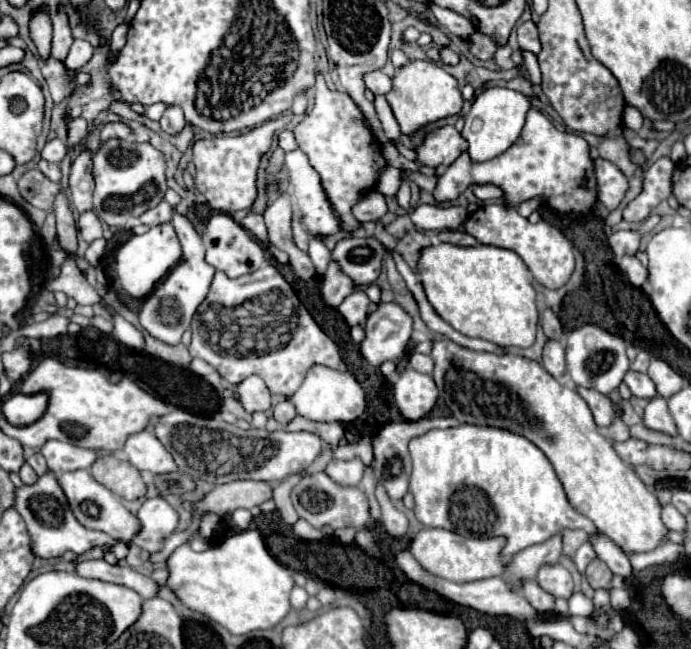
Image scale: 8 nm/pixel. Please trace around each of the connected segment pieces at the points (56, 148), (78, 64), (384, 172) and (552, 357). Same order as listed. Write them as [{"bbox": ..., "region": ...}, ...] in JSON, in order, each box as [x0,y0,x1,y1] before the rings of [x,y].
[{"bbox":[41,139,67,163],"region":[[[59,139],[47,141],[45,147],[41,149],[41,157],[47,161],[53,161],[53,163],[61,163],[61,159],[65,155],[67,155],[67,145],[65,145],[65,141],[59,141]]]},{"bbox":[63,39,93,71],"region":[[[75,39],[73,45],[71,45],[71,51],[67,55],[67,59],[63,61],[69,69],[73,71],[79,71],[83,65],[87,65],[87,61],[91,59],[93,55],[93,47],[87,43],[87,41],[81,41],[81,39]]]},{"bbox":[377,165,399,195],"region":[[[385,165],[381,171],[379,171],[379,179],[377,179],[377,189],[383,193],[383,195],[397,195],[397,189],[399,189],[399,169],[395,167],[389,167]]]},{"bbox":[543,339,565,375],"region":[[[549,339],[543,347],[543,367],[553,375],[565,375],[565,349],[563,343],[557,339]]]}]

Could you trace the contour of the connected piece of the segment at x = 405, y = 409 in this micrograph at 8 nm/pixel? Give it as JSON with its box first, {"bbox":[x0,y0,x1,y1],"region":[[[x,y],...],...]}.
{"bbox":[393,367,437,421],"region":[[[407,367],[401,373],[399,381],[393,385],[393,397],[397,409],[405,419],[419,421],[435,407],[437,401],[435,381],[431,375]]]}

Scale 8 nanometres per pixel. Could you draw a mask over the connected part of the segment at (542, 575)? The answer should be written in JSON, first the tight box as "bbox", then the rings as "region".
{"bbox":[537,563,573,599],"region":[[[555,563],[555,565],[543,565],[537,571],[537,583],[541,585],[541,589],[545,589],[553,597],[569,599],[571,593],[573,593],[571,573],[565,567],[561,567],[559,563]]]}

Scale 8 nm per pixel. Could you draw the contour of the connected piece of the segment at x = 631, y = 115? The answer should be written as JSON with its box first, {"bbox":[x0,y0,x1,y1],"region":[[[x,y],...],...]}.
{"bbox":[623,107,643,131],"region":[[[625,107],[625,111],[623,111],[623,125],[627,127],[627,129],[633,129],[633,131],[639,131],[641,129],[641,125],[643,125],[643,117],[641,117],[641,113],[635,109],[635,107]]]}

